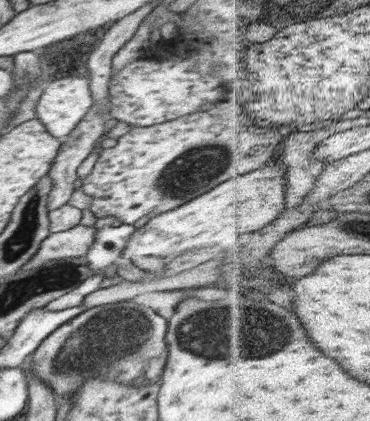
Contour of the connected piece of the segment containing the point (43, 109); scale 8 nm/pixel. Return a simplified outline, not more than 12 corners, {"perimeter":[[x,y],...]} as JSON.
{"perimeter":[[89,77],[50,81],[36,118],[64,139],[93,105]]}

